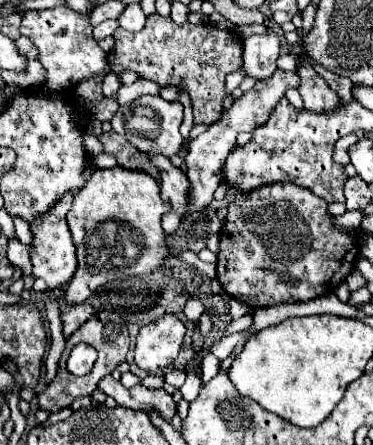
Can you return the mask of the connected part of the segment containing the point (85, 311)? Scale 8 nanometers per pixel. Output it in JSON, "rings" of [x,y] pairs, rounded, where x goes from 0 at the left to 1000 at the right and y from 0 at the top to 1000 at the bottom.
{"rings":[[[153,670],[153,688],[164,697],[164,724],[169,724],[169,760],[185,764],[185,755],[228,728],[249,710],[249,692],[233,683],[185,683],[174,670]]]}

